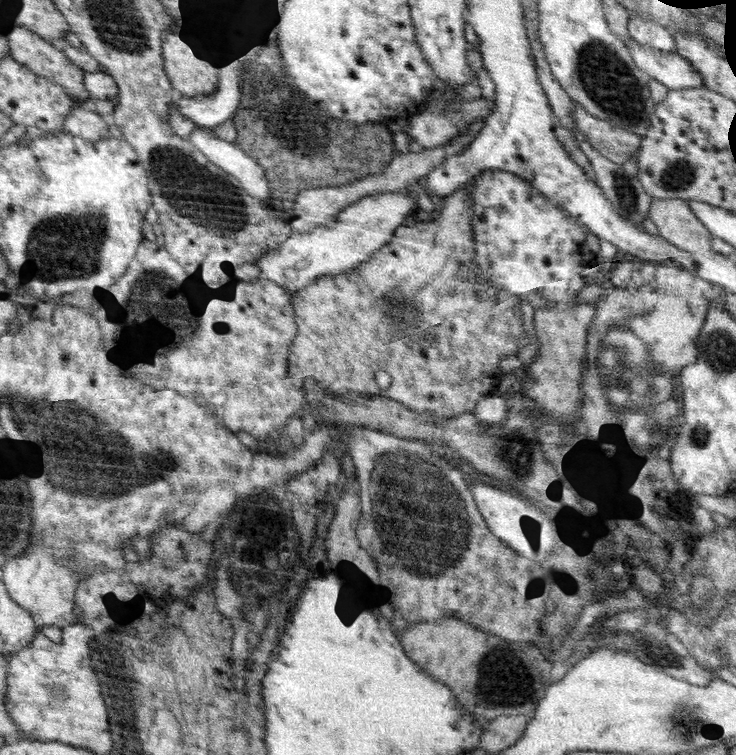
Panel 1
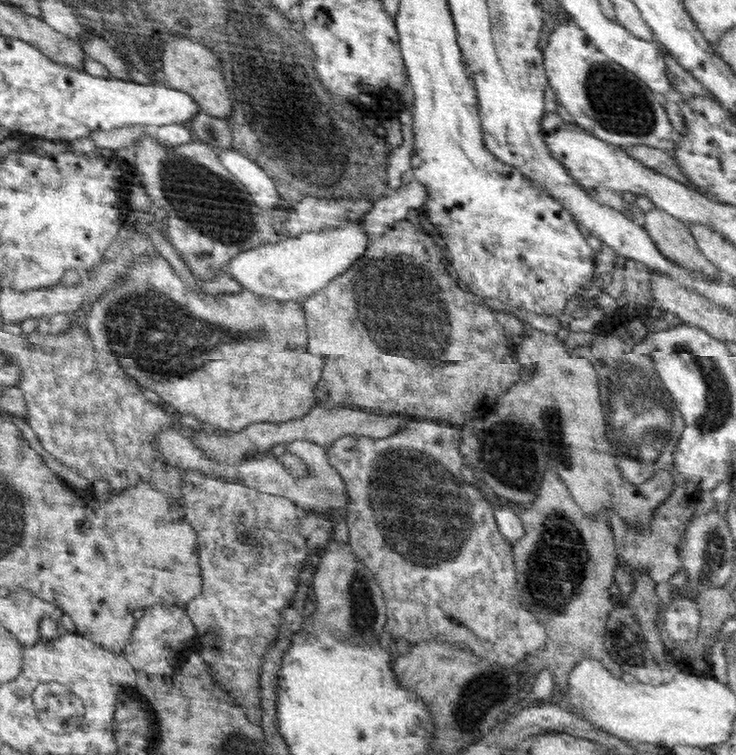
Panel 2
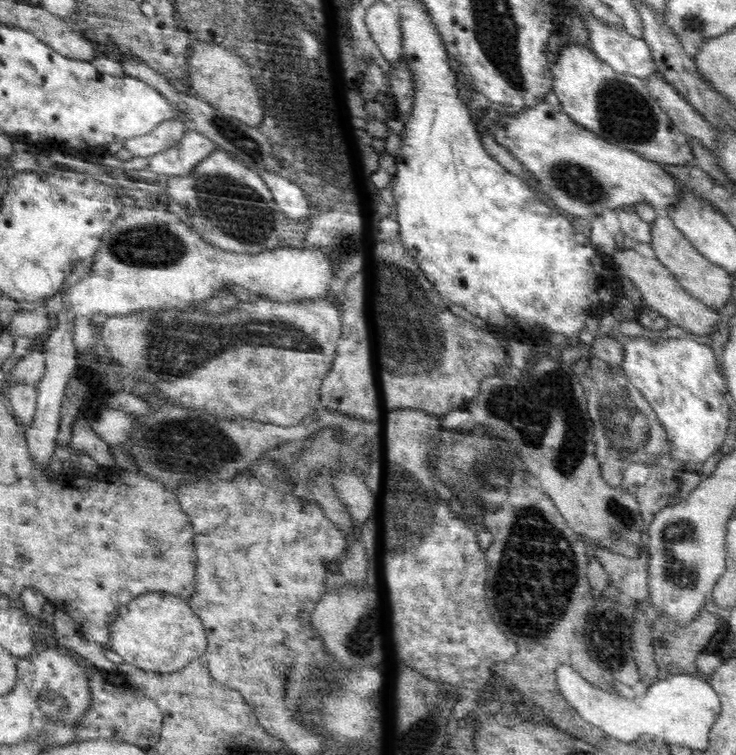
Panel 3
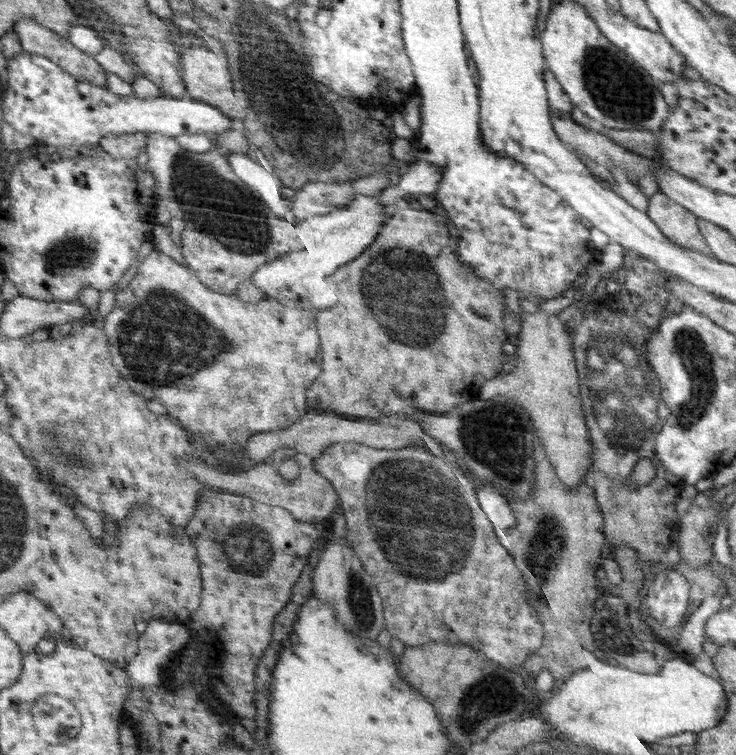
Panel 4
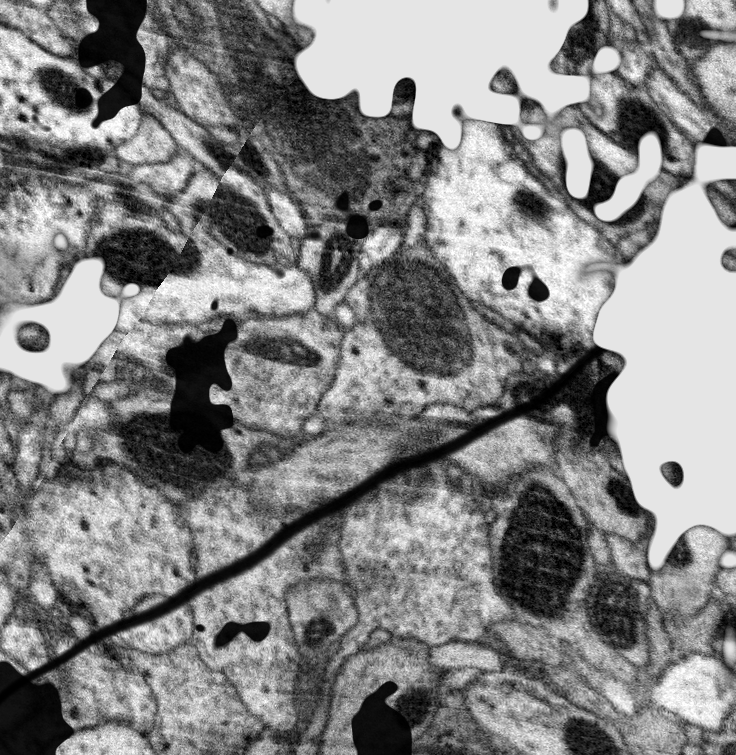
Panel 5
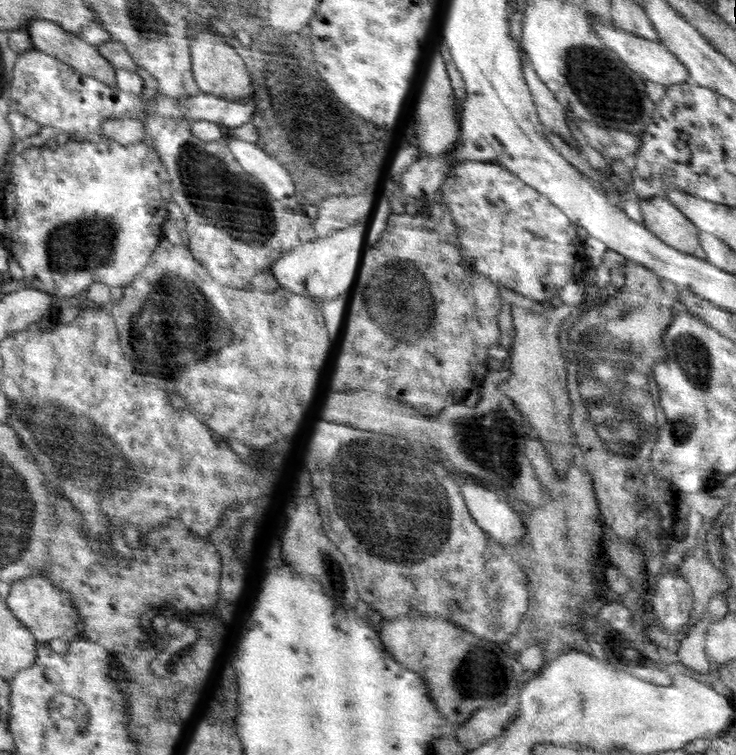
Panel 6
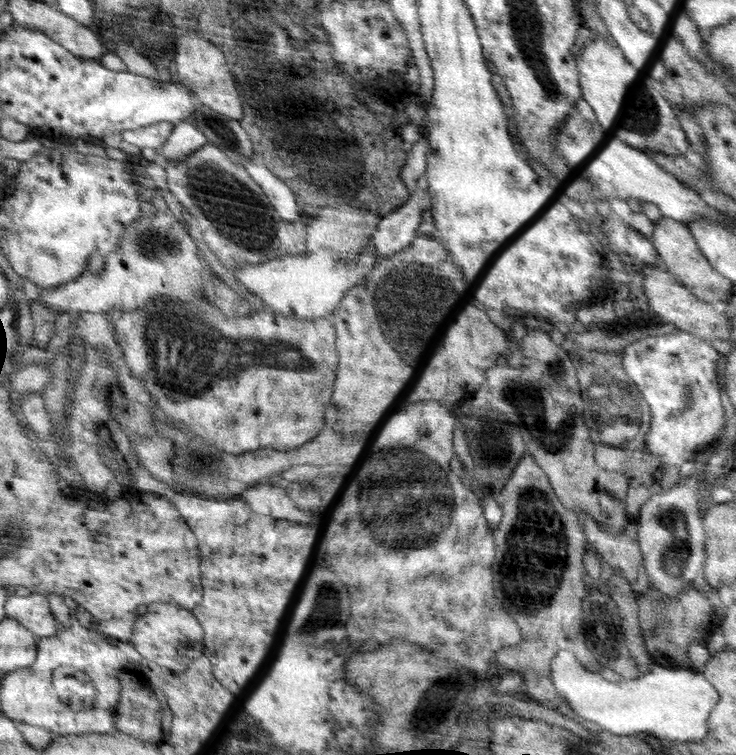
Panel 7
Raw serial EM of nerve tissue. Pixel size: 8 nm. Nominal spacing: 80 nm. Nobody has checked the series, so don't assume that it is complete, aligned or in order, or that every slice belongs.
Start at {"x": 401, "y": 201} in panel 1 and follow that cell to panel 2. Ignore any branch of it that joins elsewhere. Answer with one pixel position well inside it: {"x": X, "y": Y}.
{"x": 291, "y": 270}

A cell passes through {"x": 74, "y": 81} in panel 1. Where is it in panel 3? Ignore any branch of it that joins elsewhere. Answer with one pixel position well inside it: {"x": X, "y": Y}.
{"x": 10, "y": 9}

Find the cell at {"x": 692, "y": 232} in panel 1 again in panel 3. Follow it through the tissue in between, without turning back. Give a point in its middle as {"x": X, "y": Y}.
{"x": 705, "y": 281}

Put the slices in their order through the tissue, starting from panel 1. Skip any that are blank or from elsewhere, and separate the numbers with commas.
1, 6, 4, 2, 7, 3, 5

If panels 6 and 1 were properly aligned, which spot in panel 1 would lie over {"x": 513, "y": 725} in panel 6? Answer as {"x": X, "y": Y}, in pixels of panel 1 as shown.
{"x": 532, "y": 732}

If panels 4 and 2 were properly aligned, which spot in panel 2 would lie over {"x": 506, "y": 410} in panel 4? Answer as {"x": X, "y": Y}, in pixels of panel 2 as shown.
{"x": 522, "y": 423}

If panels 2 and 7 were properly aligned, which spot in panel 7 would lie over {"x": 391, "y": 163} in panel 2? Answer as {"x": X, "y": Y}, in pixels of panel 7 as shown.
{"x": 407, "y": 163}

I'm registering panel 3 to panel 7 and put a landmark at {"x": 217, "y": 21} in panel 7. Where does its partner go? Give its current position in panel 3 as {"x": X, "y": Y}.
{"x": 238, "y": 25}

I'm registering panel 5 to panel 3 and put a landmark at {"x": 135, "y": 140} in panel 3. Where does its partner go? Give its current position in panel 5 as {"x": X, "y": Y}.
{"x": 122, "y": 145}

